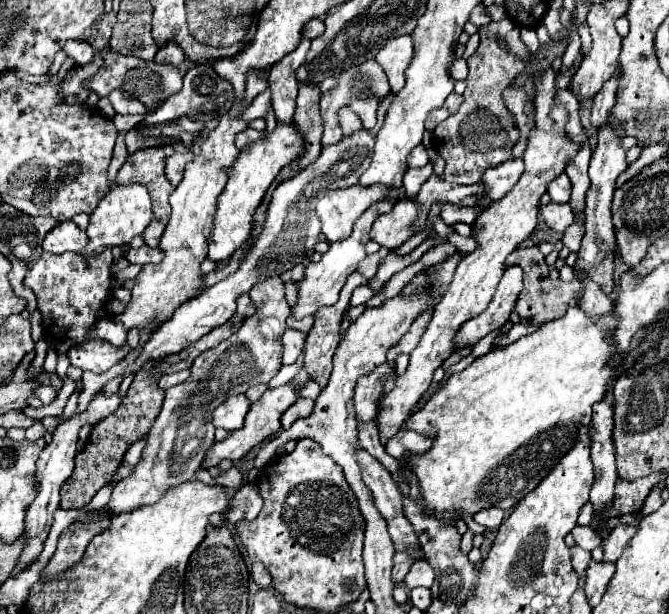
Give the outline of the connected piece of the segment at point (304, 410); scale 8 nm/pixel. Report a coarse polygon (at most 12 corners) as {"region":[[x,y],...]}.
{"region":[[298,399],[284,415],[282,429],[296,419],[310,417],[314,411],[312,399]]}

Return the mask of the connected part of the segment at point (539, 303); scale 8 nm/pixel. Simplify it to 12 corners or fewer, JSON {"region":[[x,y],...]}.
{"region":[[538,247],[514,249],[524,289],[522,323],[542,325],[578,305],[582,285],[550,281]]}

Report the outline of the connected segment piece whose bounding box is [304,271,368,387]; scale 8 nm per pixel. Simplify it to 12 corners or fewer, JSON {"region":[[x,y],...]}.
{"region":[[354,271],[338,303],[322,307],[306,337],[304,365],[320,387],[332,357],[350,295],[368,279]]}

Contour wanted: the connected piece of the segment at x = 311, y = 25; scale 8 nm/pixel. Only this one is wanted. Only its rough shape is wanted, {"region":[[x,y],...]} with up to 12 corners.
{"region":[[322,19],[306,23],[302,37],[316,39],[324,31]]}

